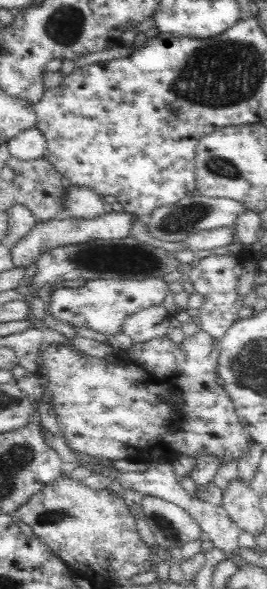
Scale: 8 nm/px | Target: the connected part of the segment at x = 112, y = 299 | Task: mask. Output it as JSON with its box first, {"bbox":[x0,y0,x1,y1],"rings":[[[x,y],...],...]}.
{"bbox":[49,278,169,337],"rings":[[[96,278],[88,280],[80,288],[60,288],[51,294],[49,312],[58,320],[71,326],[90,328],[94,332],[101,332],[109,337],[120,334],[122,324],[130,314],[138,310],[158,306],[164,302],[169,287],[160,278],[146,278],[145,280],[106,280]]]}

